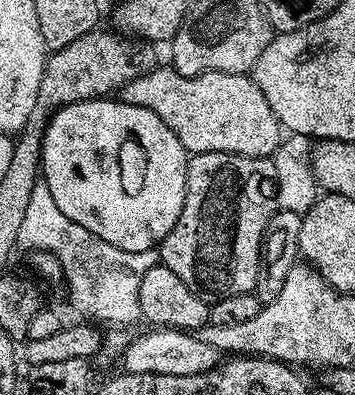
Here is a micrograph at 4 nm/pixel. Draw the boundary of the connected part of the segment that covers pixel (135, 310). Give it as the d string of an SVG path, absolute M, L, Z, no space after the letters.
M45 182L35 184L32 190L24 222L20 222L17 247L26 248L27 253L47 252L61 262L62 279L65 287L70 287L70 304L82 315L79 317L99 325L134 324L142 320L140 284L144 282L144 274L159 264L159 249L120 250L120 246L96 238L84 226L76 226L72 218L64 218Z

